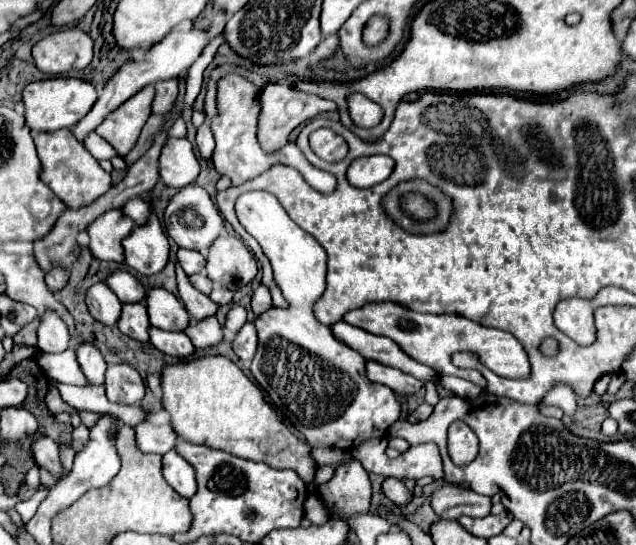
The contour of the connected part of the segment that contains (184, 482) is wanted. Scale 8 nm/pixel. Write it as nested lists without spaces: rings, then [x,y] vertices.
[[[167,451],[163,455],[163,461],[161,461],[161,467],[163,467],[163,477],[165,481],[183,497],[191,499],[197,491],[197,481],[195,481],[195,471],[193,467],[181,459],[181,455],[177,455],[177,451]]]

